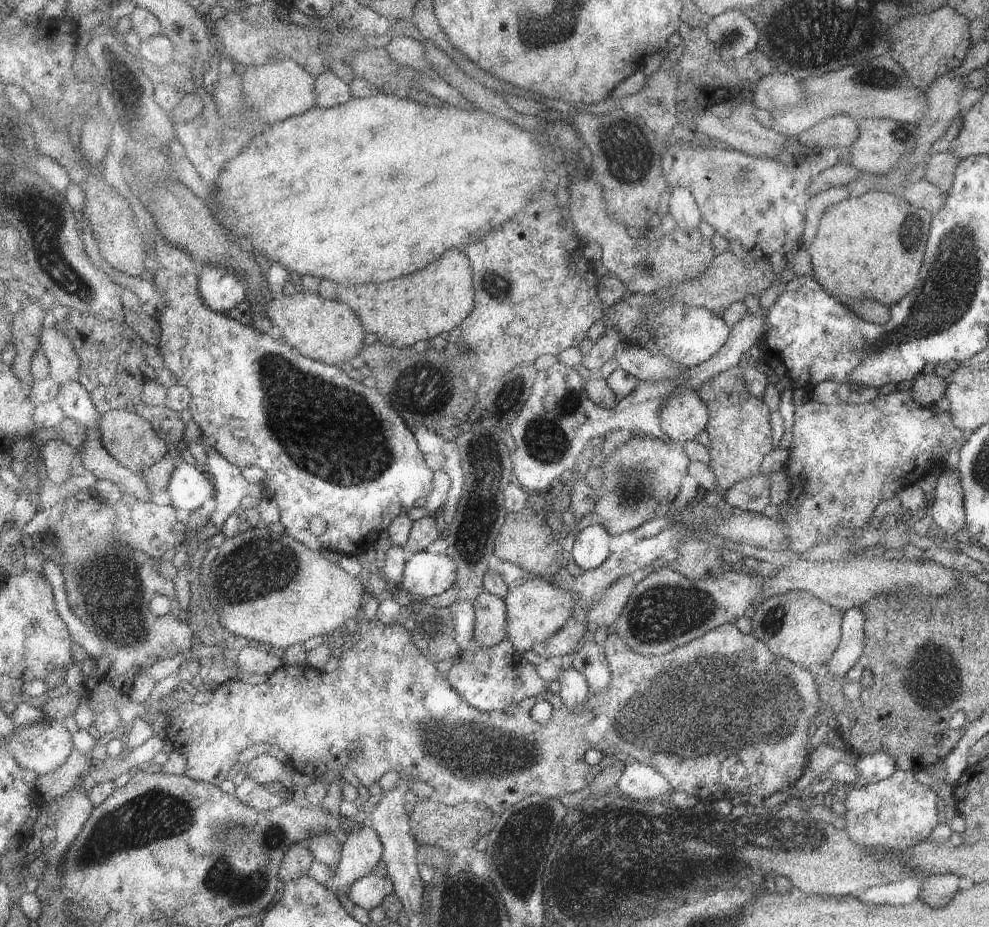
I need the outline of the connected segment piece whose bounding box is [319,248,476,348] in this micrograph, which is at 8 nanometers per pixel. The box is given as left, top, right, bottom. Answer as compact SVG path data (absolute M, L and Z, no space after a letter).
M458 248L448 250L426 269L389 282L345 288L323 280L319 292L323 298L348 304L361 319L366 333L376 334L383 344L399 348L455 330L476 304L473 265L468 254Z

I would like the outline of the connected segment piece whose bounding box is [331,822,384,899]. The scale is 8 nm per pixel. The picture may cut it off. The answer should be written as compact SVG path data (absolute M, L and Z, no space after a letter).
M369 822L355 828L343 844L342 859L331 889L345 899L350 886L373 873L383 858L383 843Z

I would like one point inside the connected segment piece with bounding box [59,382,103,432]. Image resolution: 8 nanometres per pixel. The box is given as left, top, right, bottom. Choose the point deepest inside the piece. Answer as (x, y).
(74, 399)

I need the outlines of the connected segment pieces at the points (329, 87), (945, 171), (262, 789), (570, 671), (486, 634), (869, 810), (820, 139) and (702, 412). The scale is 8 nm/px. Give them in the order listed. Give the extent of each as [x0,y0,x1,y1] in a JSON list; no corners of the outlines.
[[317,72,351,109],[923,150,959,194],[235,780,285,811],[560,664,591,712],[475,594,508,647],[842,771,939,850],[797,114,858,148],[662,389,708,440]]

